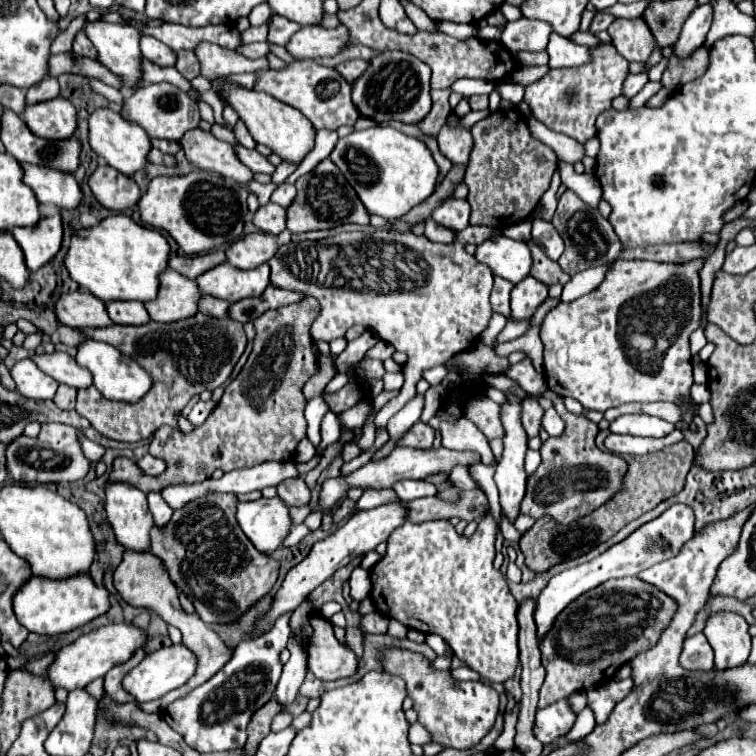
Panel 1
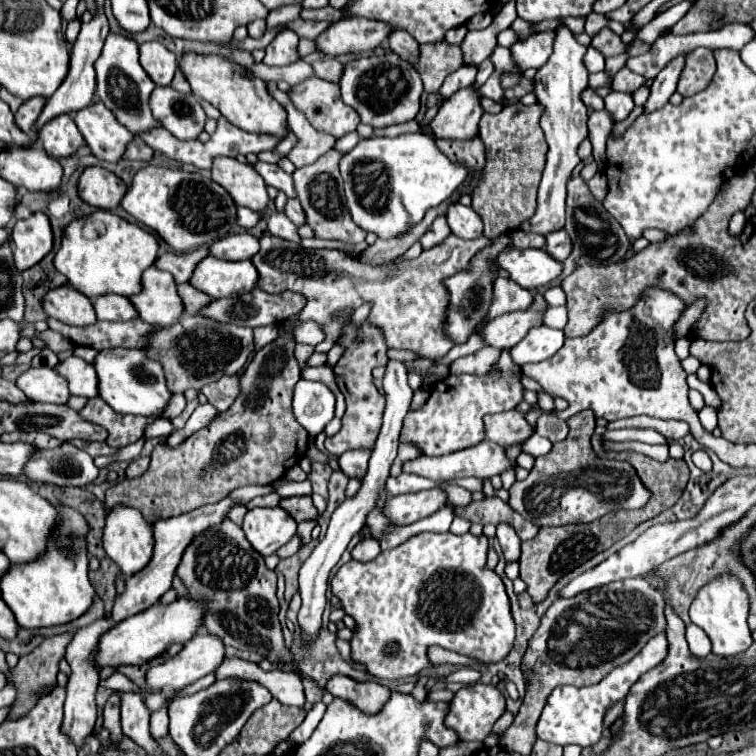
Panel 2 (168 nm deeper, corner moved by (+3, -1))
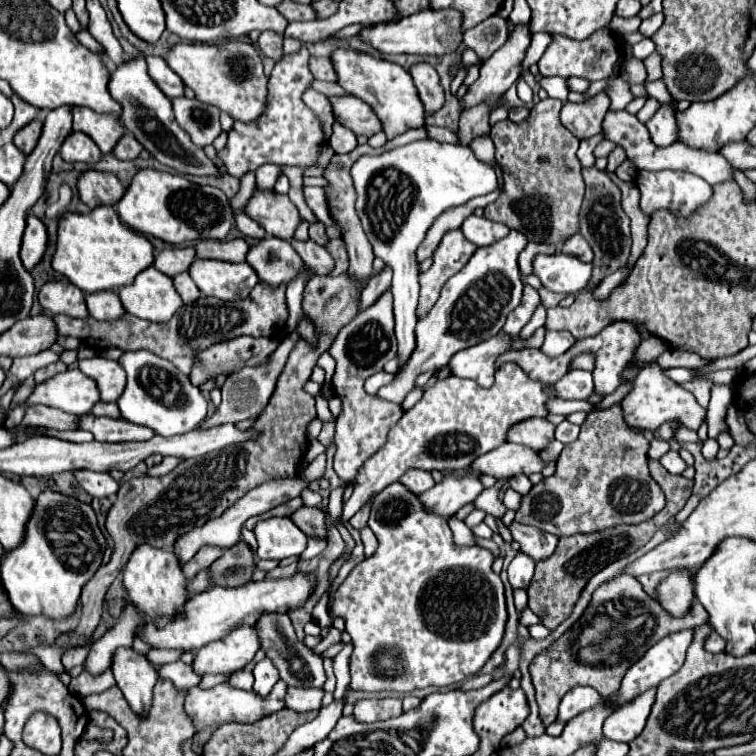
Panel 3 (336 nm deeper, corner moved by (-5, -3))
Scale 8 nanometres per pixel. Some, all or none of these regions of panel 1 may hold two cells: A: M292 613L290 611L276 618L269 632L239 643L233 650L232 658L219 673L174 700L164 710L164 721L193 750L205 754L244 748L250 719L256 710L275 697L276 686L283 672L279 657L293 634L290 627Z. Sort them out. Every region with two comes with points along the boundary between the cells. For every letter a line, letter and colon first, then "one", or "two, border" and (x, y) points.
A: one

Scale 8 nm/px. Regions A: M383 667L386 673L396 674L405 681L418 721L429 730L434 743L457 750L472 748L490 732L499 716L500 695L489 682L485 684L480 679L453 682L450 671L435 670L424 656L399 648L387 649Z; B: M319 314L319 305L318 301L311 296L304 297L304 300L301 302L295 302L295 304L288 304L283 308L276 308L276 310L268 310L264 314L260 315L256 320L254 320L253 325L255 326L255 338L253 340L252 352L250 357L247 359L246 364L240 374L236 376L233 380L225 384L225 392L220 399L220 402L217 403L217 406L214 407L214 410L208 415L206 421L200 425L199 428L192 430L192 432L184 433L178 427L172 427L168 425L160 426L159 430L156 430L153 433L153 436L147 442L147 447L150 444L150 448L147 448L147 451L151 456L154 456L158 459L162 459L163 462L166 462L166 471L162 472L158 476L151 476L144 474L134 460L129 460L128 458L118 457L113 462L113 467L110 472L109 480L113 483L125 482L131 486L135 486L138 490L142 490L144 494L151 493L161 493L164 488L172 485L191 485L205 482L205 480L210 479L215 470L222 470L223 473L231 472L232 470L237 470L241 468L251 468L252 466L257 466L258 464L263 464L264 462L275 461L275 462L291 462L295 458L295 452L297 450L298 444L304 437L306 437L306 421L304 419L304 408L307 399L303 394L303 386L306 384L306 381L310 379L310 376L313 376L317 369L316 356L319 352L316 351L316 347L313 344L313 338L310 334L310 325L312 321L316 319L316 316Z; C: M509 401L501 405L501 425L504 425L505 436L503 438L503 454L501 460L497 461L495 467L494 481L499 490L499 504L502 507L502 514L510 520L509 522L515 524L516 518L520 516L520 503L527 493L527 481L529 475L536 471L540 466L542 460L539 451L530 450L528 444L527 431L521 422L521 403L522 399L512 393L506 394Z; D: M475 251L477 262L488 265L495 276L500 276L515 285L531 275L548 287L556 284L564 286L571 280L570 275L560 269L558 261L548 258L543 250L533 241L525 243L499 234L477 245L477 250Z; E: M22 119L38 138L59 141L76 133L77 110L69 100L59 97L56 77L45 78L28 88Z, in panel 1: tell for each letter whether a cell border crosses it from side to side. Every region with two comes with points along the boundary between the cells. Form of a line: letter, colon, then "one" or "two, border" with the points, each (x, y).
A: one
B: one
C: two, border (528, 448), (523, 460), (523, 469), (528, 475)
D: two, border (527, 243), (532, 256), (531, 274)
E: two, border (58, 97), (41, 101), (25, 105)

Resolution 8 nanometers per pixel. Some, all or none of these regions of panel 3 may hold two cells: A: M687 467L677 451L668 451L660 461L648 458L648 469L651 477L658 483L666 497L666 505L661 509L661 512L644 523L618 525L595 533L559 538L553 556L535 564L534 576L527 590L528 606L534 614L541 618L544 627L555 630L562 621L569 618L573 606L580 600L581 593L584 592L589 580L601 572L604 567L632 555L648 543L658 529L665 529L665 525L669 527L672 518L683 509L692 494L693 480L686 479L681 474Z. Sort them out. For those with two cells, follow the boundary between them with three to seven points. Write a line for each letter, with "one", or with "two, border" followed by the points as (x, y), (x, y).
A: two, border (660, 461), (669, 473), (681, 475)

